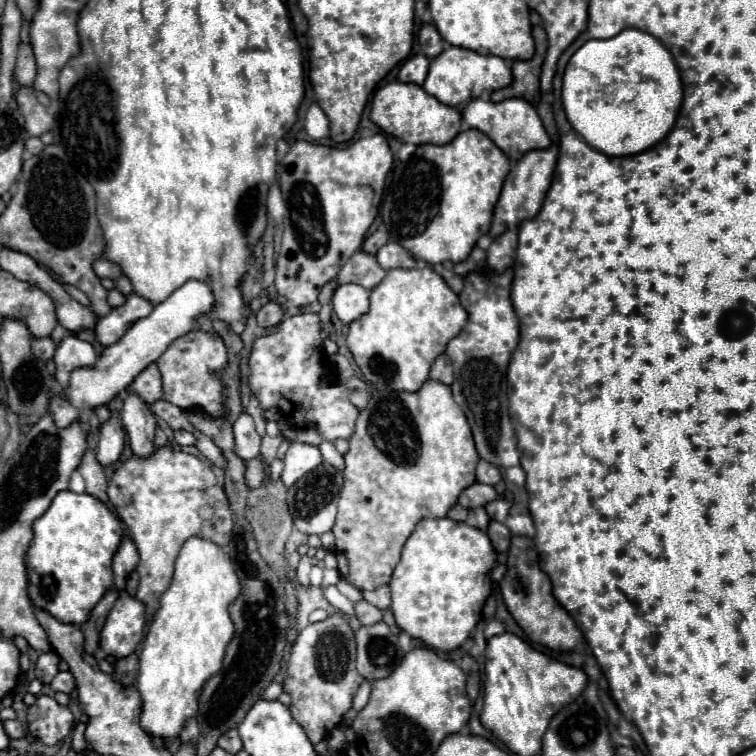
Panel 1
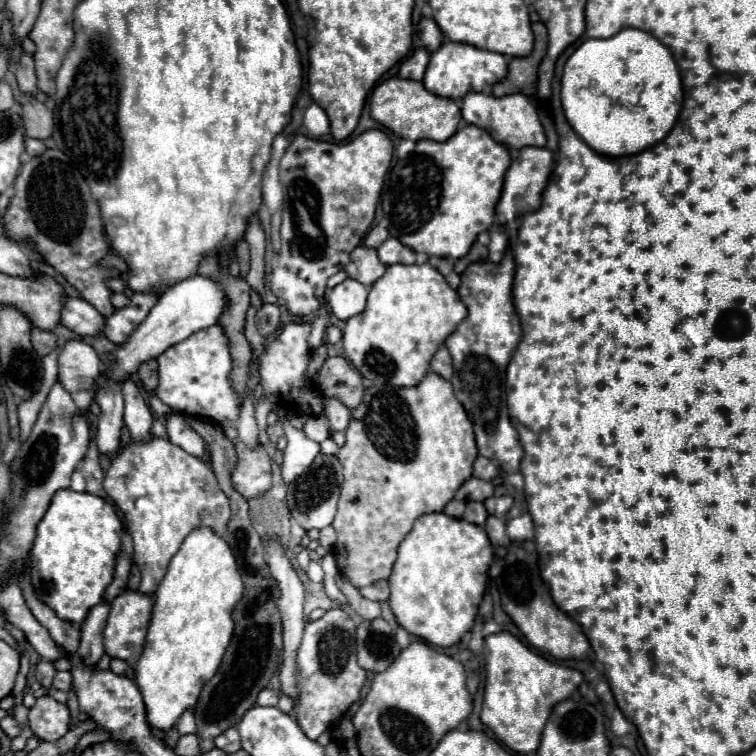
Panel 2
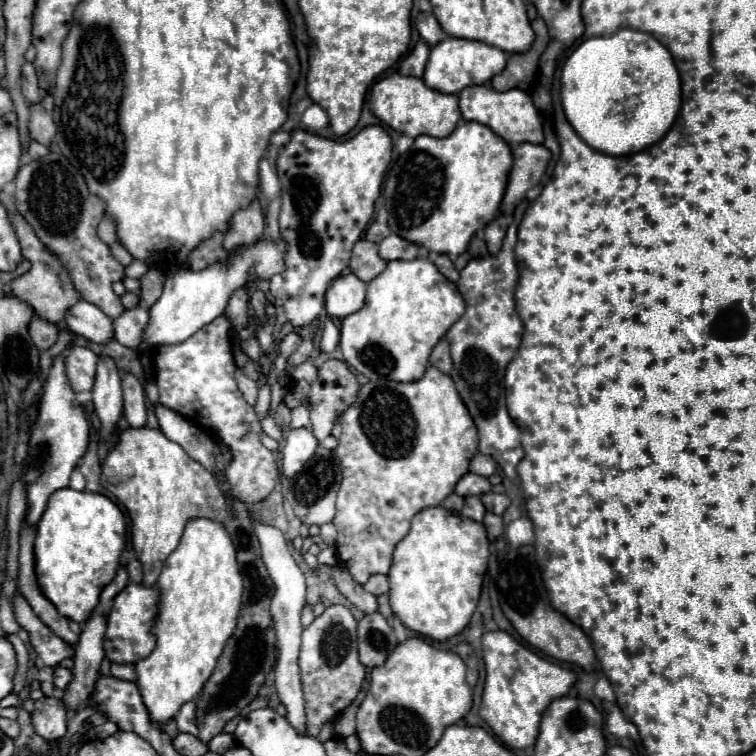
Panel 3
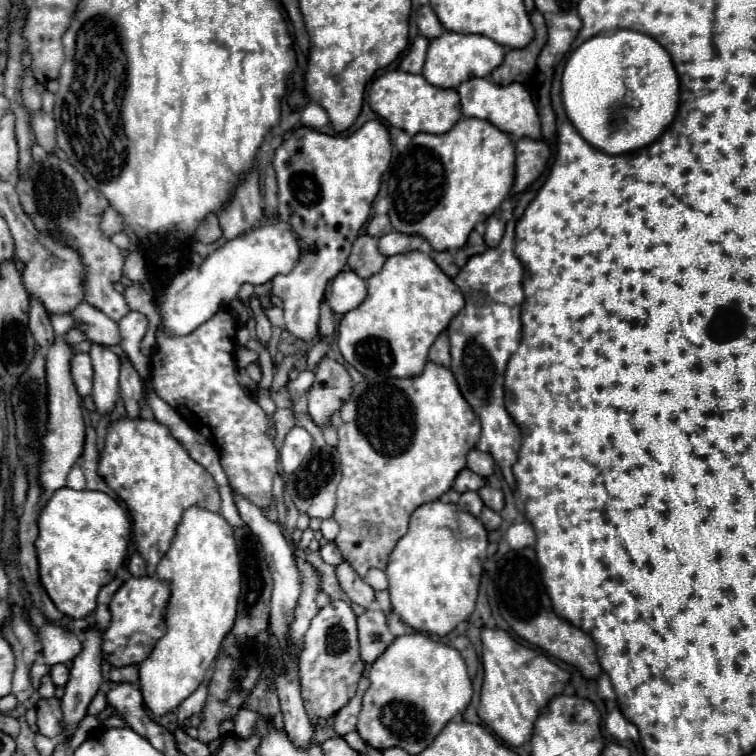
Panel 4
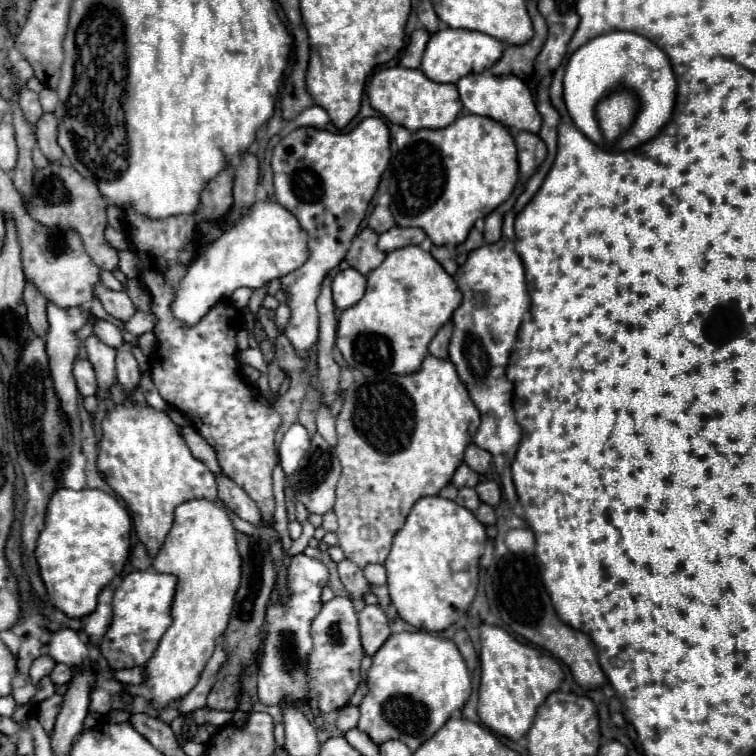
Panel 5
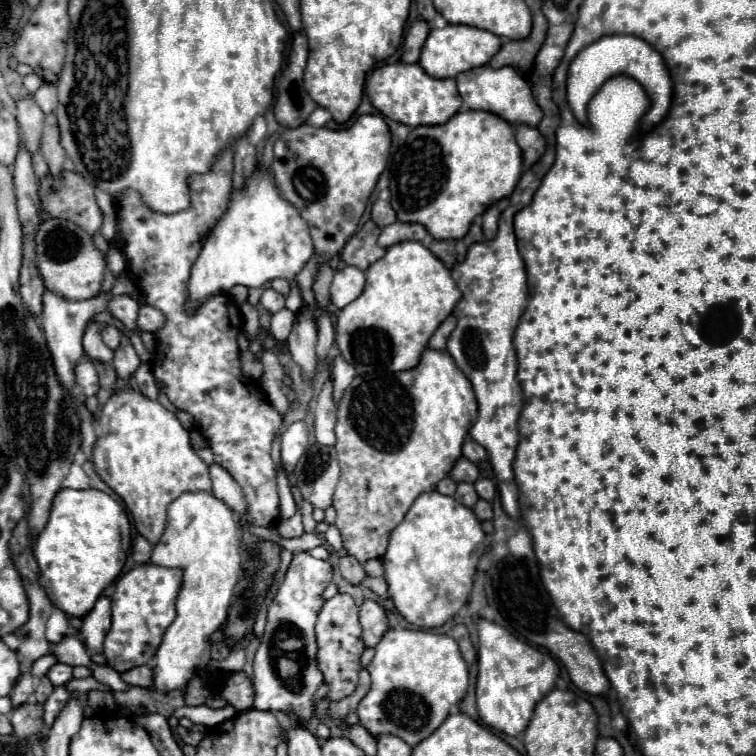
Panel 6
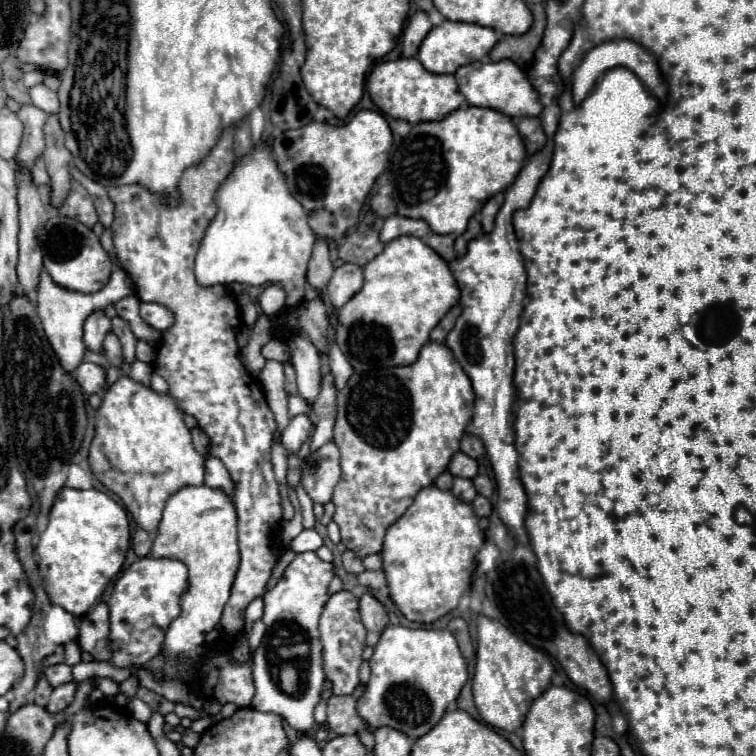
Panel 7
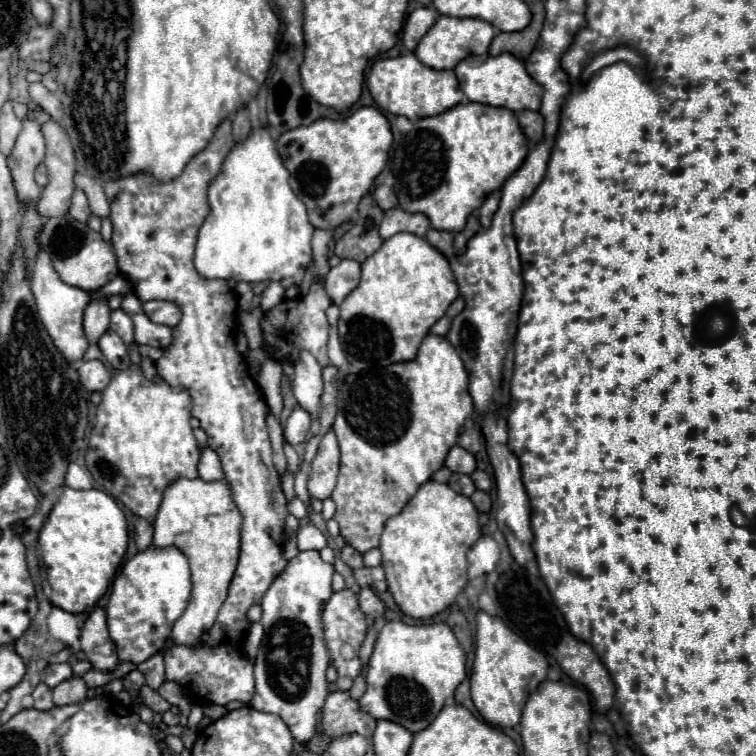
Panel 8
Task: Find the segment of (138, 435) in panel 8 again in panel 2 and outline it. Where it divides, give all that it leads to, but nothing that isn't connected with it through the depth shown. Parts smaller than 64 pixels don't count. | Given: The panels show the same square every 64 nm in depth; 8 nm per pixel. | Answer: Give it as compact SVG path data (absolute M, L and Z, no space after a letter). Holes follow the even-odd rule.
M152 436L146 442L128 442L110 462L104 474L104 490L126 518L134 540L134 562L142 574L138 590L144 594L156 592L170 558L190 530L210 526L216 534L224 534L230 520L228 498L220 490L212 468L166 438Z

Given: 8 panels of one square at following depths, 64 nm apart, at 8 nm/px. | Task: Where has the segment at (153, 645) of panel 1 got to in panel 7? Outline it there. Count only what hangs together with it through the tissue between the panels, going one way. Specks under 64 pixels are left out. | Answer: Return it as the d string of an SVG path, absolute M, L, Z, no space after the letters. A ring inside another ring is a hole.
M182 486L180 490L176 490L164 506L162 512L162 520L158 524L158 532L152 544L152 556L156 558L178 558L188 566L188 592L182 596L182 614L170 624L168 632L166 632L166 640L164 640L164 656L166 656L166 664L164 664L164 676L166 678L174 678L178 676L178 672L182 672L184 662L186 660L198 660L204 654L204 636L206 632L210 632L222 616L222 608L228 602L230 596L230 588L240 564L240 552L238 552L238 518L236 518L236 508L234 502L228 494L224 494L224 490L220 488L210 488L210 486Z

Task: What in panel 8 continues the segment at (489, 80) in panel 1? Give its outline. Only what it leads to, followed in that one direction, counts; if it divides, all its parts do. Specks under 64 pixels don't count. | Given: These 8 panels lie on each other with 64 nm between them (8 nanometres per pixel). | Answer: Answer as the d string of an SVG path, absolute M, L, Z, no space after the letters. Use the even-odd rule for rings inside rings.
M440 16L434 22L434 26L424 34L424 38L418 42L414 54L416 54L416 58L420 58L420 62L424 62L426 66L430 66L434 70L452 70L468 54L486 54L494 36L496 36L494 26L480 18Z

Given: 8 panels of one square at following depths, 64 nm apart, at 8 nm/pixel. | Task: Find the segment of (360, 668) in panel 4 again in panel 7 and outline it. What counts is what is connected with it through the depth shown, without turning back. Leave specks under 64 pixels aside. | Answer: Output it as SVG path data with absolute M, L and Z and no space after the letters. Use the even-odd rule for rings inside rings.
M348 590L336 592L326 602L320 616L320 642L324 646L324 670L332 680L334 694L352 694L358 680L358 668L362 664L362 650L366 646L366 630L358 614L358 598Z

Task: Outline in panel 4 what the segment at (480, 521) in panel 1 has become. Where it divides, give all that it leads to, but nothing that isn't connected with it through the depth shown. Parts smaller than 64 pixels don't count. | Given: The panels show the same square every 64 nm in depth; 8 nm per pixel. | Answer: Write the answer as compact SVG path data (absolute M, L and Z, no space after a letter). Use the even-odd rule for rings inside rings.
M464 492L464 494L460 494L460 502L458 502L458 506L460 506L462 510L474 514L474 516L480 516L480 510L482 510L484 504L482 504L478 492Z

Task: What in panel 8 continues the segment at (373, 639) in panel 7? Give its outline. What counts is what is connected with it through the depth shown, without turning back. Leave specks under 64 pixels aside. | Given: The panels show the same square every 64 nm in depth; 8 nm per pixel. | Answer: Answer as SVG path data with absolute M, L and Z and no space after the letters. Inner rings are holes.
M364 586L358 592L358 604L360 604L360 610L366 614L368 622L374 622L374 620L378 620L378 618L384 616L384 604L382 604L382 600L368 586Z

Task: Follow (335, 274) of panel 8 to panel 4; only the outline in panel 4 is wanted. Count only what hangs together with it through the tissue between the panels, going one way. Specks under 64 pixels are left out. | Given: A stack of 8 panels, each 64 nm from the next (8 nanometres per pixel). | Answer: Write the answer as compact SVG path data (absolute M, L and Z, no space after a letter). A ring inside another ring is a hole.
M342 270L340 274L336 274L328 290L328 302L332 310L342 316L348 310L360 306L362 300L364 300L364 280L352 270Z

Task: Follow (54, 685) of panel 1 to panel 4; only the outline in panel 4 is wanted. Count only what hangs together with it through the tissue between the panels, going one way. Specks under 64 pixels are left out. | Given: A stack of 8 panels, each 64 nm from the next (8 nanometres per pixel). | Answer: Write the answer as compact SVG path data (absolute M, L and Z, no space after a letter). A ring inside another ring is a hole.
M56 664L56 666L52 666L50 676L52 676L52 682L54 682L56 686L64 686L64 684L68 682L68 678L70 678L70 670L68 670L68 666L64 666L64 664Z

